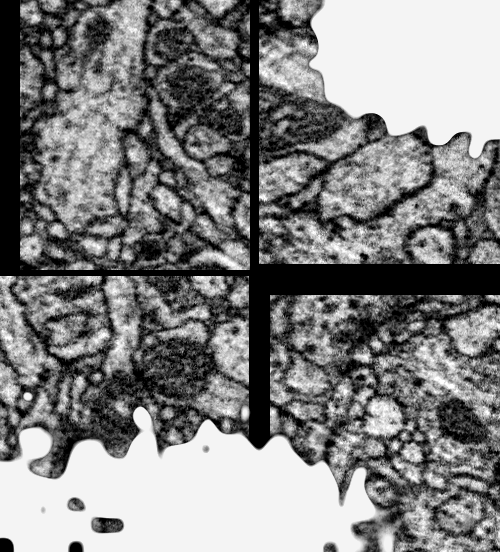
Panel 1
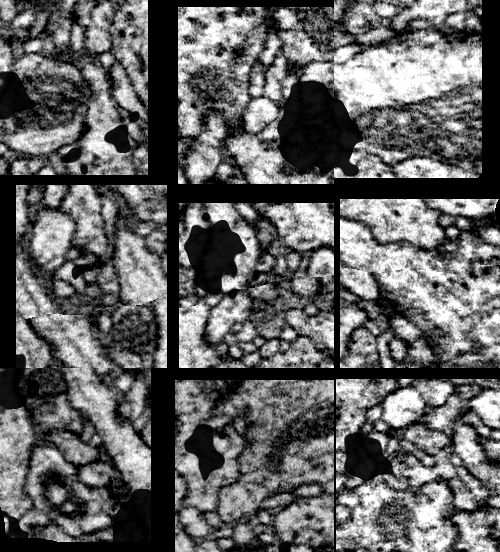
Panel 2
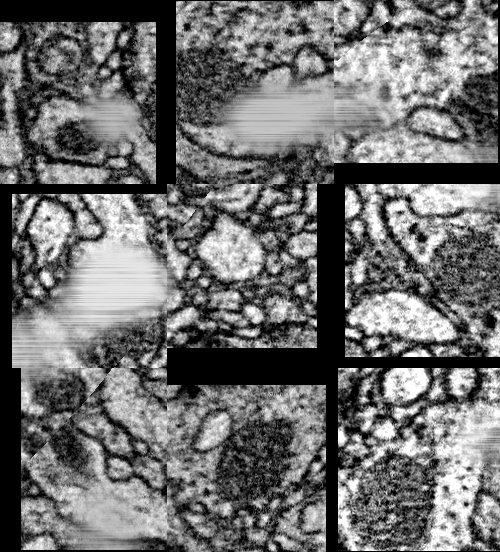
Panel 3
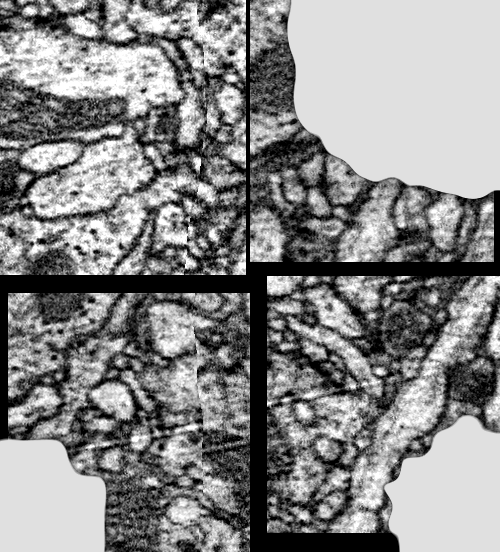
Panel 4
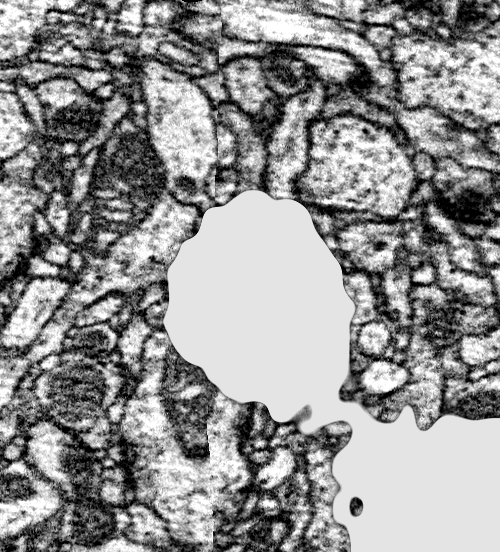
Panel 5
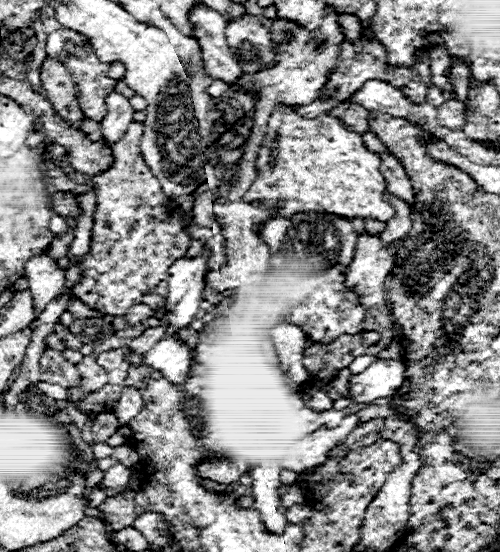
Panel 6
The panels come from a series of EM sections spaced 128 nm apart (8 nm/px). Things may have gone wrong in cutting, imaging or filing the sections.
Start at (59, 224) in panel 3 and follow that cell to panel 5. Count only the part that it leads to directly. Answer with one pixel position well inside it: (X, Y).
(43, 297)

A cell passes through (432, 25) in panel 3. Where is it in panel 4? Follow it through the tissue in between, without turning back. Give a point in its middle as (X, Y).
(113, 30)

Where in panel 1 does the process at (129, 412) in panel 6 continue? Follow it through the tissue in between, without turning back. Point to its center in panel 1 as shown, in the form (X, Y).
(201, 143)

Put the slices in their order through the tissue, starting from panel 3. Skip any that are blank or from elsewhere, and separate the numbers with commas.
3, 4, 2, 1, 5, 6

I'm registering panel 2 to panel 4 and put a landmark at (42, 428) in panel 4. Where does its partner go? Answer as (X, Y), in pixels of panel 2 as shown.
(479, 433)

